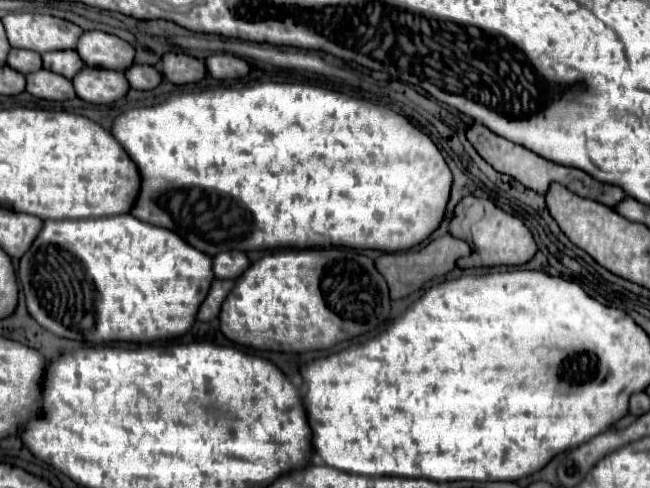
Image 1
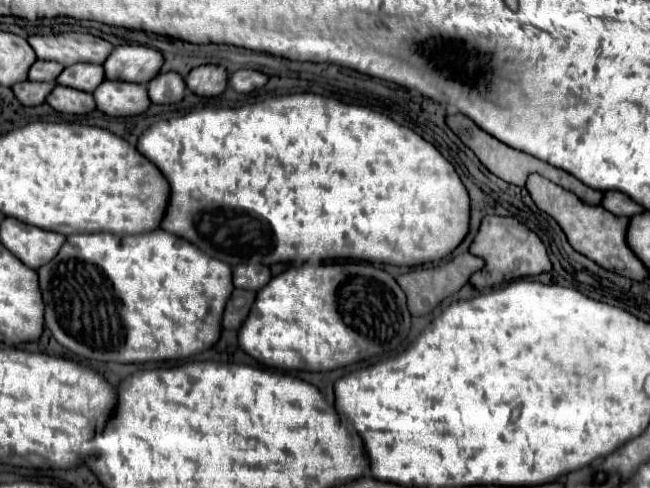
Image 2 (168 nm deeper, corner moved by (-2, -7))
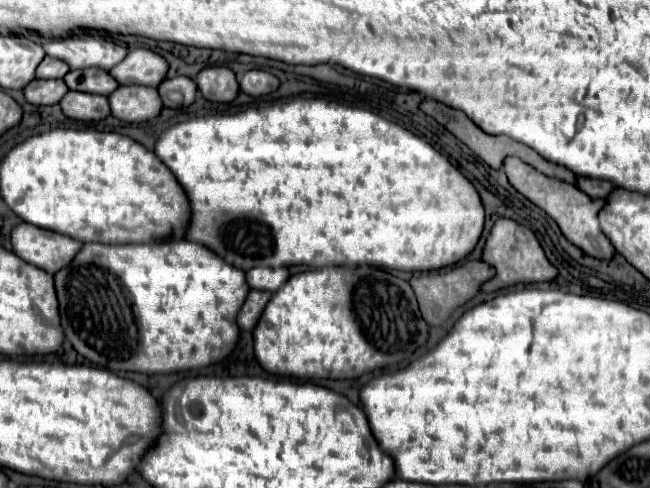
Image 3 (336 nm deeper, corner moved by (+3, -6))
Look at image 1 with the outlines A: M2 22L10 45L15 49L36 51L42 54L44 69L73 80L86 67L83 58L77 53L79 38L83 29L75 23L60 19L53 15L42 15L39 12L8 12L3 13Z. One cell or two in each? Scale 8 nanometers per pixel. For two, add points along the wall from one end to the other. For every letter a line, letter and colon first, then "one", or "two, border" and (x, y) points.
A: two, border (75, 50), (67, 48), (41, 53)

